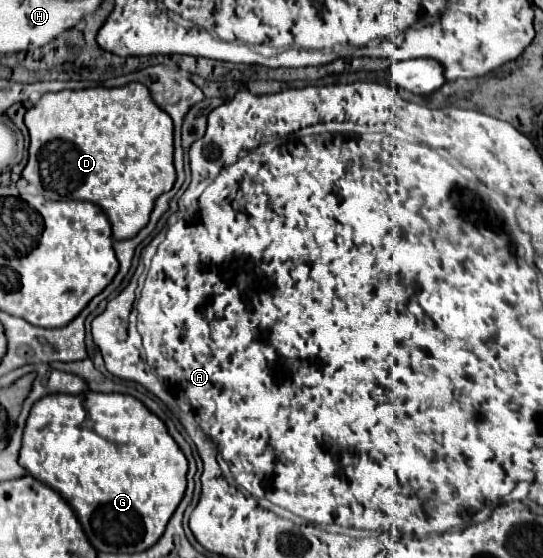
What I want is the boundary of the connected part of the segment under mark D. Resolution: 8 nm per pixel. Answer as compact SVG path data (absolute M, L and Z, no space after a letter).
M140 82L120 88L48 92L26 112L24 122L30 132L30 148L22 178L34 184L46 200L86 200L100 206L112 224L114 240L134 238L148 224L156 198L174 186L172 118L154 104Z

